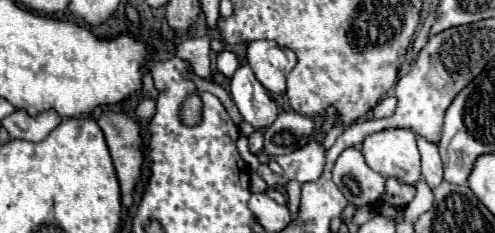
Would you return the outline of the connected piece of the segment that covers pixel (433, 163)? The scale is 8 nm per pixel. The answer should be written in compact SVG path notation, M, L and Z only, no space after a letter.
M417 137L419 151L421 151L421 173L423 179L431 185L437 187L443 181L443 167L441 167L441 157L437 151L437 145L427 141L425 137Z

